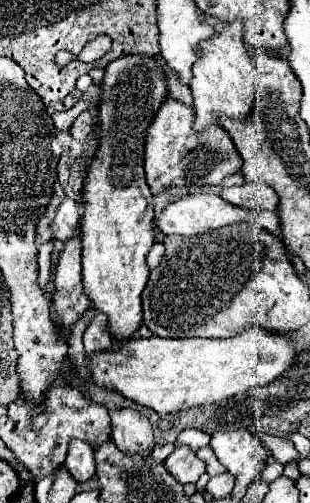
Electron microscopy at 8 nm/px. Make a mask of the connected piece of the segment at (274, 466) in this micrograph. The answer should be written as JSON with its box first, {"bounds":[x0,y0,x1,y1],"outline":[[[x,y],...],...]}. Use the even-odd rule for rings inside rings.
{"bounds":[260,455,284,483],"outline":[[[270,455],[268,461],[266,461],[266,465],[264,465],[264,469],[260,471],[260,477],[262,477],[264,483],[272,483],[276,477],[282,475],[282,471],[284,471],[284,465],[278,463],[278,461]]]}

